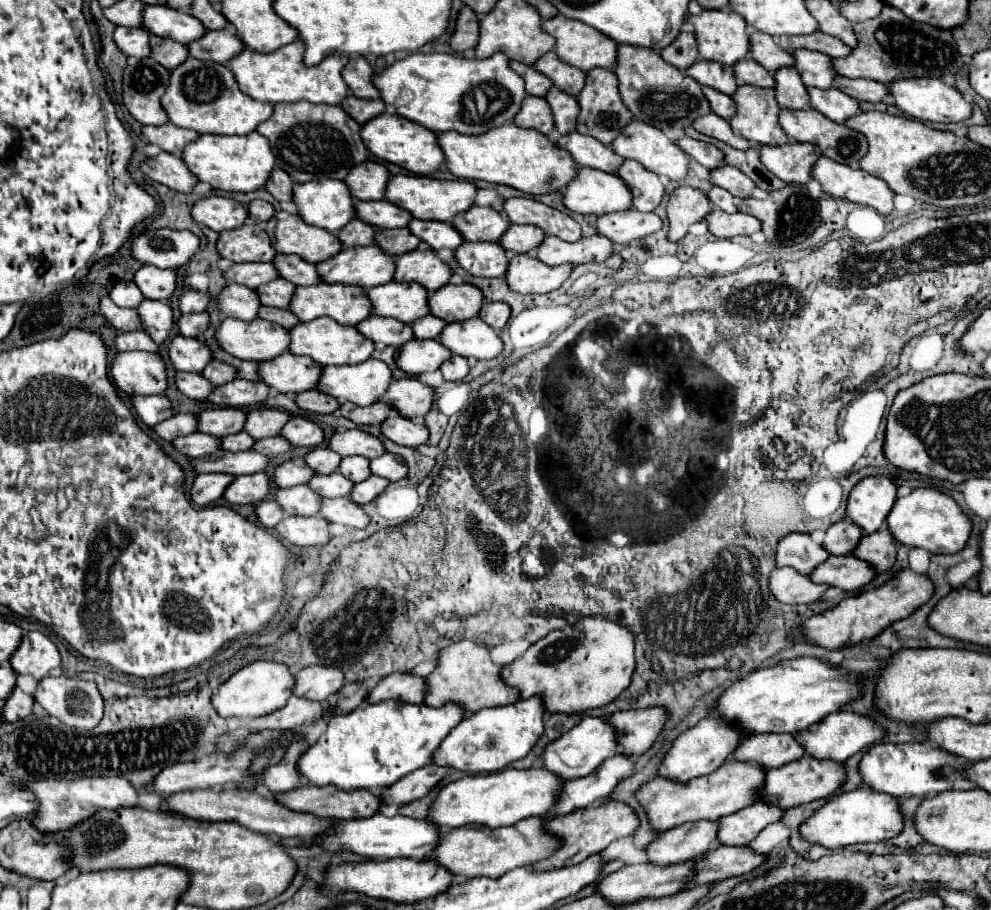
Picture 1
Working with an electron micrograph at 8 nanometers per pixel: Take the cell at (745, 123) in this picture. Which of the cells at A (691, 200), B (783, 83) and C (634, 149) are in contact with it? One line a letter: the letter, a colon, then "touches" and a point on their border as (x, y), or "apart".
A: apart
B: touches (775, 97)
C: apart

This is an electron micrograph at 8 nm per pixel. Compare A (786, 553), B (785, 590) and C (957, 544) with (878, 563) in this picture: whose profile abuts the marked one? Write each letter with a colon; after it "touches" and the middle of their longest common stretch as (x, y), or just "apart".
A: apart
B: apart
C: touches (892, 534)

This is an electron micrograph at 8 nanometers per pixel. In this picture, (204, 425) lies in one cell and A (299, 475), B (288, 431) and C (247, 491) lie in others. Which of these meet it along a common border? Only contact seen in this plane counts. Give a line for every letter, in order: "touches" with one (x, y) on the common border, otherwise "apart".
A: apart
B: apart
C: apart

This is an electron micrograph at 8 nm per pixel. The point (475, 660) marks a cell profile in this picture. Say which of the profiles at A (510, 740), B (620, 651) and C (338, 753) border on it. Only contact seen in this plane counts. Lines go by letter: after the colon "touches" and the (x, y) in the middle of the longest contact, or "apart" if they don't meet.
A: touches (492, 707)
B: touches (509, 684)
C: touches (445, 704)

